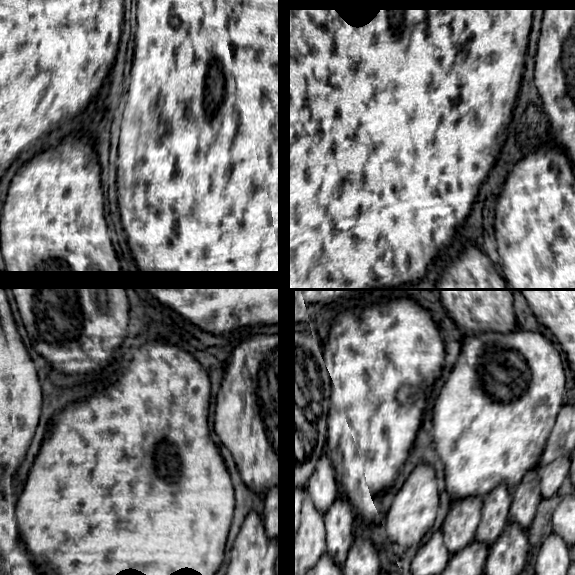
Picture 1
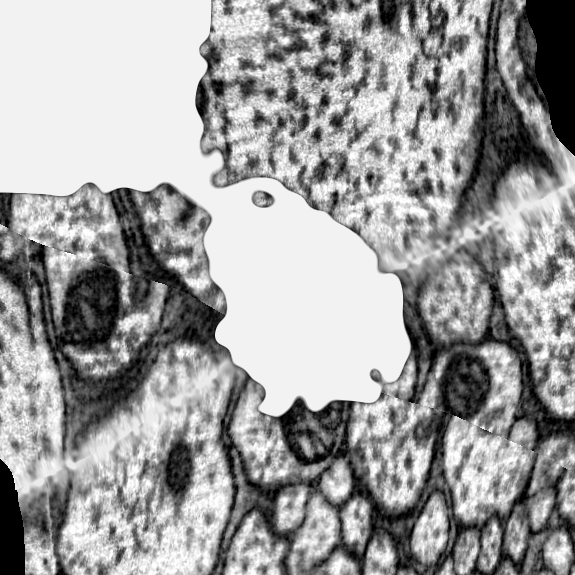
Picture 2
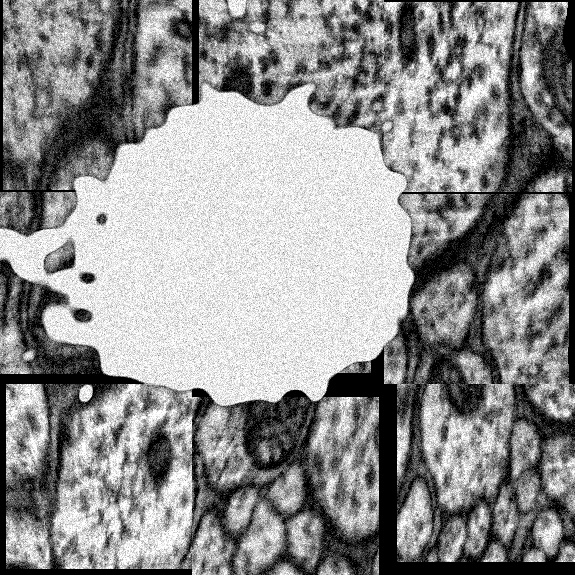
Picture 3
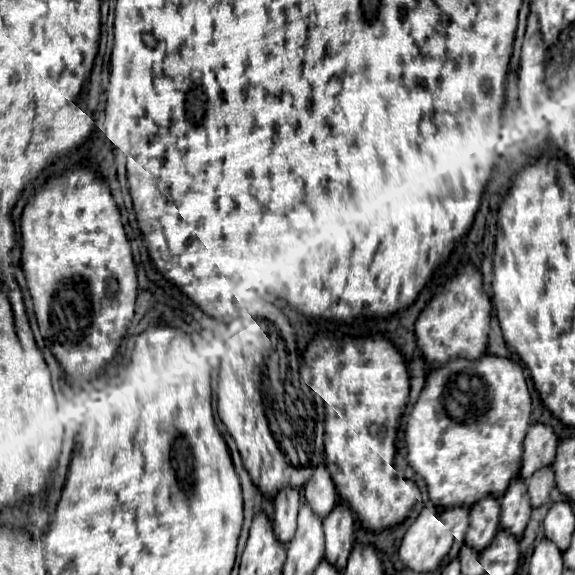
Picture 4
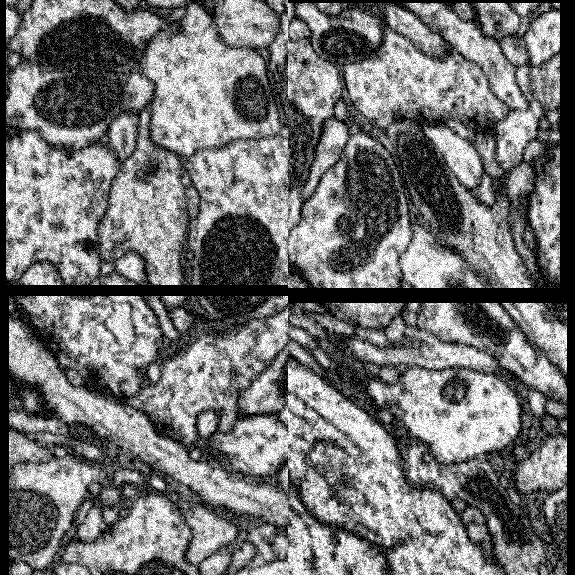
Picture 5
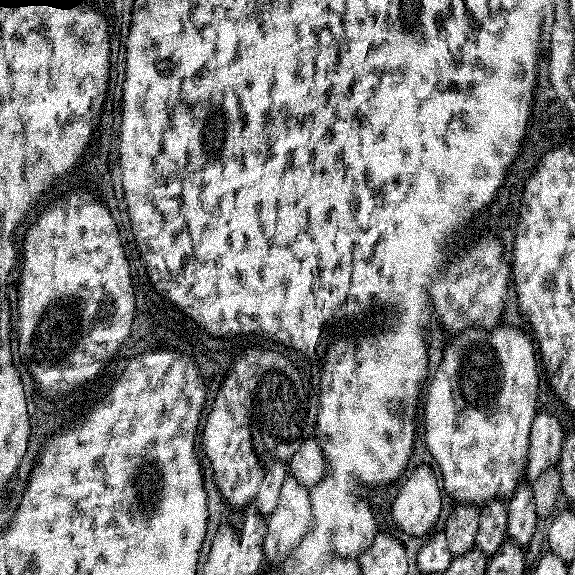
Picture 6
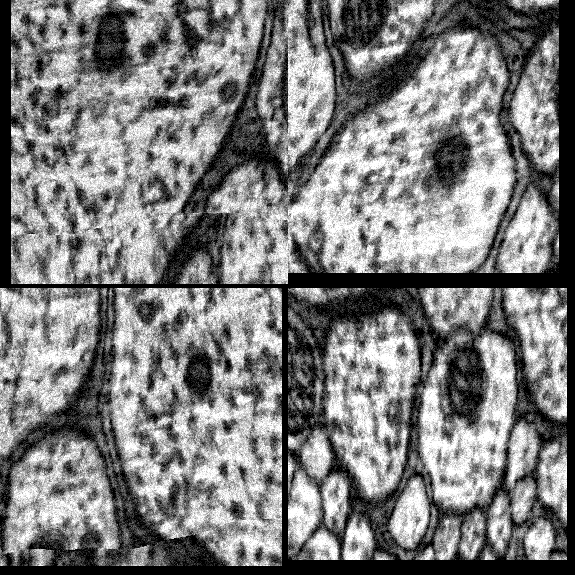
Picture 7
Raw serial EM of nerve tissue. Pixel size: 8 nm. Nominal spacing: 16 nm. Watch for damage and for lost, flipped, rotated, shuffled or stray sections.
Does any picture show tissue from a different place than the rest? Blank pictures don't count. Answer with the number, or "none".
5

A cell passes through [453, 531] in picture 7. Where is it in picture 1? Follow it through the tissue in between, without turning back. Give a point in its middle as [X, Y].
[464, 516]

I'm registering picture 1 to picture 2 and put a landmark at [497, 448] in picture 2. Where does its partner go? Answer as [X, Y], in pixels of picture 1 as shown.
[508, 423]

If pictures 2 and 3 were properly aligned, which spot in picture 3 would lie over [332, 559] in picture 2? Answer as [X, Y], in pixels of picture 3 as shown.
[277, 565]

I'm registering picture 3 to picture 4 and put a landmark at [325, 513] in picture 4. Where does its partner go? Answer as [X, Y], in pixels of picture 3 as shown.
[290, 515]

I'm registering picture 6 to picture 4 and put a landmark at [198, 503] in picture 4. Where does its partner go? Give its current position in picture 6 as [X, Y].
[157, 516]

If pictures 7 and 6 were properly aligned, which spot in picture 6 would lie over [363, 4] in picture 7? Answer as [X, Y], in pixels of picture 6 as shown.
[54, 332]

